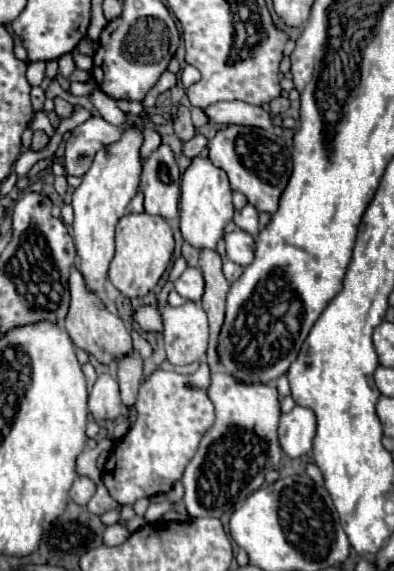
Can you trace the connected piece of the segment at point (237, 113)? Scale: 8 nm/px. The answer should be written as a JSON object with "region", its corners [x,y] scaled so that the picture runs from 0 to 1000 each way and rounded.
{"region":[[[553,179],[523,189],[533,217],[609,217],[609,221],[655,221],[690,224],[690,207],[665,186],[640,186],[624,179]]]}

